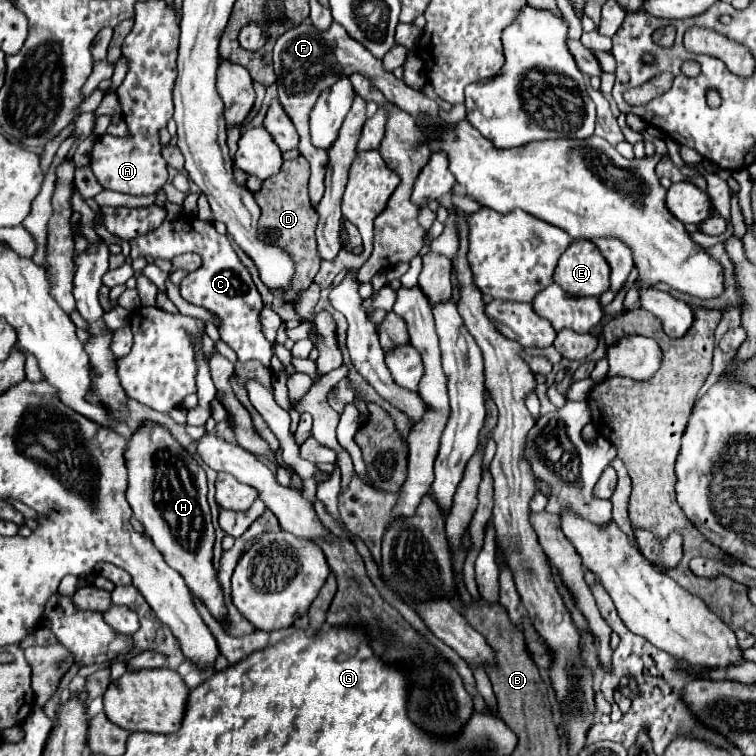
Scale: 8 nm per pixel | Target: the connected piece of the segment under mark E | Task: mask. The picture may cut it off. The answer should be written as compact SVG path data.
M573 240L559 258L555 284L571 296L601 296L609 290L609 264L591 240Z

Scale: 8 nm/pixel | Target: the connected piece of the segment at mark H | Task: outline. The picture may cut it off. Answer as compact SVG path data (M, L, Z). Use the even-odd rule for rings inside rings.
M143 420L129 438L125 464L129 472L127 500L133 508L133 516L145 526L145 532L163 554L165 562L183 576L189 590L207 604L217 620L223 620L227 610L211 564L215 530L207 504L207 478L203 468L165 426L153 420Z

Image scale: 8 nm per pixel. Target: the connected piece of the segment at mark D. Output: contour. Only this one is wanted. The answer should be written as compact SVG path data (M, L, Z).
M297 156L295 160L283 162L281 172L265 180L261 190L253 194L253 198L257 200L261 208L261 218L257 226L261 238L269 242L271 246L281 246L283 250L289 250L289 254L293 254L295 258L293 290L285 290L285 294L273 294L275 298L281 298L283 302L287 302L289 298L297 298L297 294L303 294L309 288L321 262L317 256L317 244L315 244L317 212L309 204L307 182L309 182L309 162L303 156Z

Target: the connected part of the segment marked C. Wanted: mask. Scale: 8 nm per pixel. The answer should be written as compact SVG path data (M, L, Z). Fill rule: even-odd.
M179 216L175 220L165 220L157 230L143 234L141 238L129 240L129 244L131 244L131 258L143 256L143 258L171 260L181 252L197 252L203 264L201 268L197 268L195 272L189 272L183 278L179 286L181 296L187 302L203 306L221 318L221 324L223 324L219 328L221 340L235 350L235 354L239 356L239 362L259 360L263 366L269 368L269 360L273 356L273 344L267 342L267 338L261 334L259 314L265 306L263 298L257 292L247 266L239 260L227 236L215 230L213 222L199 220L197 216Z

